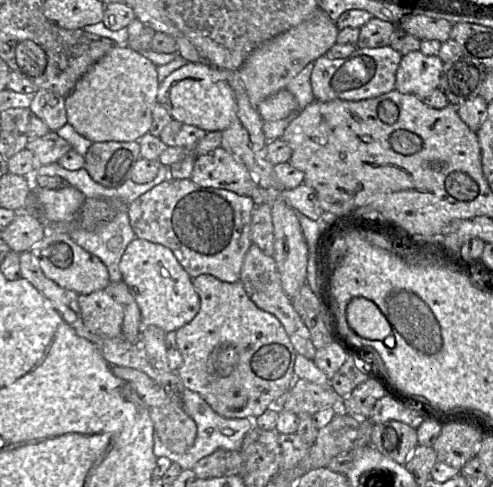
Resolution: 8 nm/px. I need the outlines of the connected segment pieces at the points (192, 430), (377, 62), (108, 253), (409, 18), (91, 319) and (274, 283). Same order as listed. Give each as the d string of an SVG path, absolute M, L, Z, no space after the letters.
M110 365L110 369L115 376L128 381L146 404L154 431L167 449L175 453L185 453L193 446L197 435L195 421L170 399L160 385L144 372L134 368Z
M390 45L379 48L359 48L346 58L330 59L326 55L314 62L311 72L312 93L316 101L360 101L378 97L395 89L396 72L403 55Z
M120 210L109 222L94 229L74 228L70 238L106 266L111 283L122 281L119 263L128 244L136 238L128 210Z
M406 15L396 25L398 28L422 40L438 40L443 43L450 39L452 25L448 21L425 15Z
M108 290L79 295L78 304L90 332L104 338L122 337L123 308Z
M252 243L245 255L239 281L243 284L249 298L259 309L274 315L280 321L296 353L313 360L317 349L312 343L308 328L282 287L274 257L264 254L258 246Z

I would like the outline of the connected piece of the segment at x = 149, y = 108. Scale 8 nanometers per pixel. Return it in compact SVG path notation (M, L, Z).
M115 45L65 97L67 123L92 143L138 141L150 130L158 87L157 66L130 47Z

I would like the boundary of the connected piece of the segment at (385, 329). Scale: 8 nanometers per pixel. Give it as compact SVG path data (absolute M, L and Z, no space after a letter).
M354 297L346 308L346 320L353 332L361 338L384 341L393 335L382 311L365 297Z

